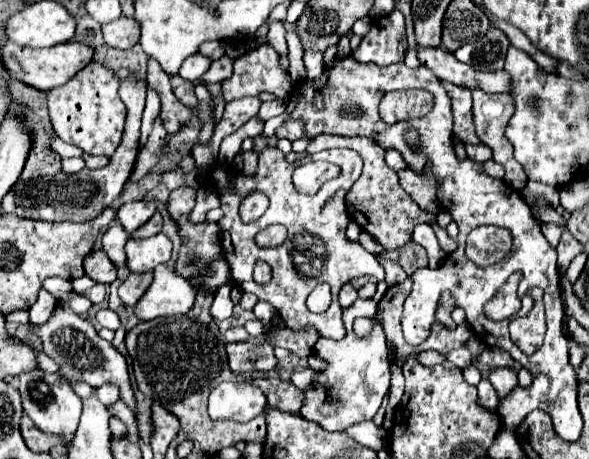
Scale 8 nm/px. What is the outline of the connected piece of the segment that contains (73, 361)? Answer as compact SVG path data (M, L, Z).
M64 301L56 303L56 309L52 311L50 319L44 325L36 325L36 327L30 327L30 329L42 341L44 353L60 365L60 369L66 377L78 377L78 379L86 381L88 385L92 385L92 387L100 387L104 383L116 383L120 387L120 399L130 409L136 409L126 359L108 341L100 339L94 325L90 321L78 317Z

